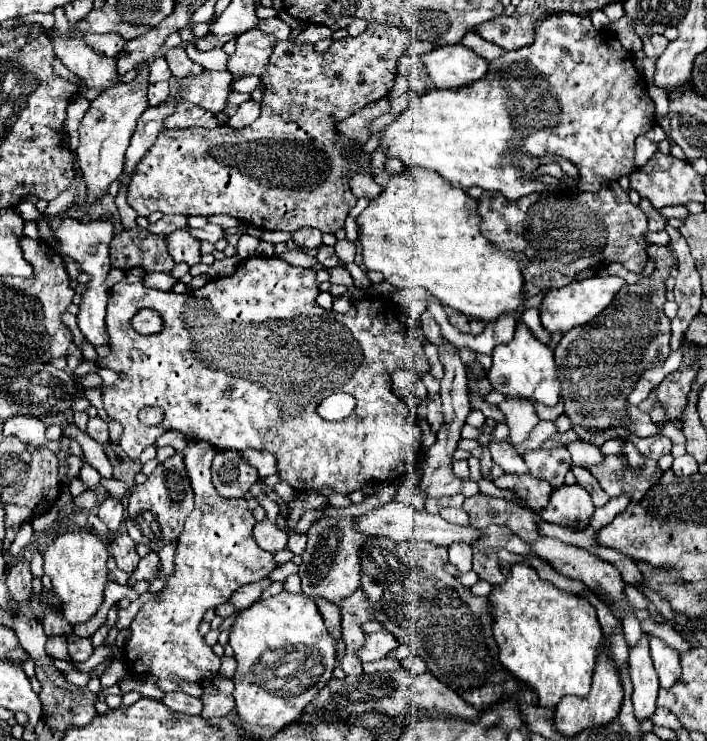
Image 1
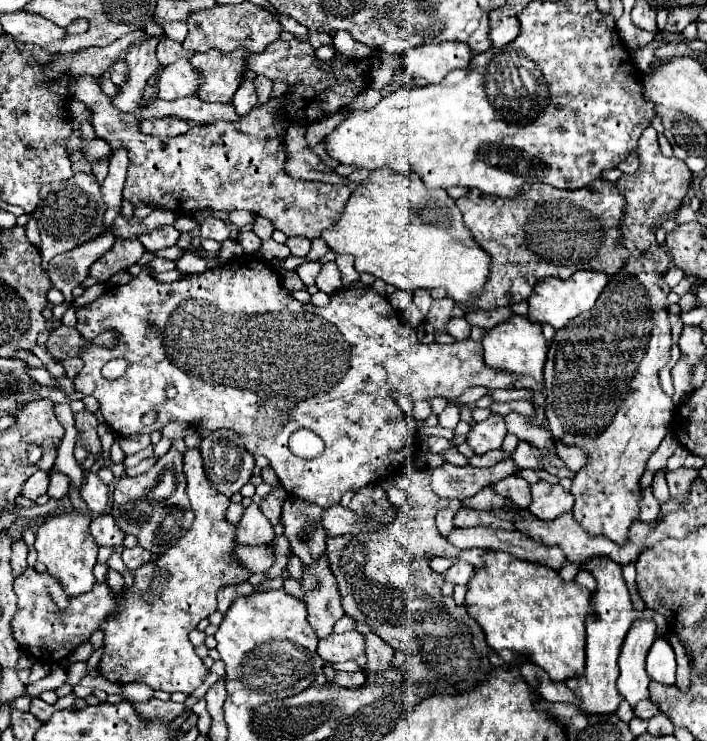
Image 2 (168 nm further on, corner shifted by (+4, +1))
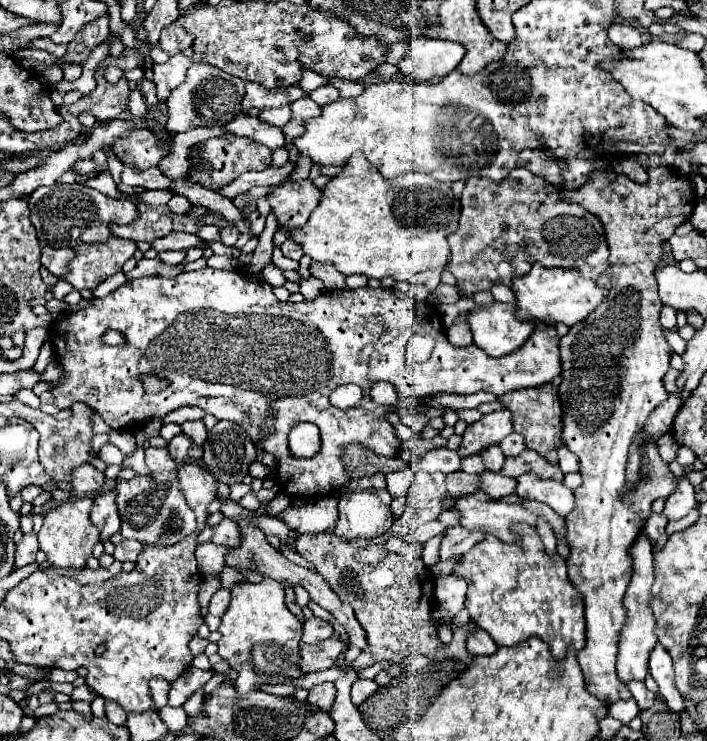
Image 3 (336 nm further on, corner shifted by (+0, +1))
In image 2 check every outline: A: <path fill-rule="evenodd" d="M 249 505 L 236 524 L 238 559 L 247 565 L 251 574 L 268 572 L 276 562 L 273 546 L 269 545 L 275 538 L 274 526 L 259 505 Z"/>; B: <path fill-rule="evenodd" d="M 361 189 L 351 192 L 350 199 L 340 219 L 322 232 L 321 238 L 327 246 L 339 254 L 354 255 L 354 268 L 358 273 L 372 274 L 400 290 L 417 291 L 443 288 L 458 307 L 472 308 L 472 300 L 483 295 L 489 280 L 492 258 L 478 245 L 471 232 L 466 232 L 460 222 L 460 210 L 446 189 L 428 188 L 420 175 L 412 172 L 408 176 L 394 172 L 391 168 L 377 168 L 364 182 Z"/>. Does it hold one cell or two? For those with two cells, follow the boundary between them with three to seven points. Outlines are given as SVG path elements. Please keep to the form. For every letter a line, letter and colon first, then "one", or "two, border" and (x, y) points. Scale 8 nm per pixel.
A: two, border (268, 544), (258, 546), (239, 545)
B: one

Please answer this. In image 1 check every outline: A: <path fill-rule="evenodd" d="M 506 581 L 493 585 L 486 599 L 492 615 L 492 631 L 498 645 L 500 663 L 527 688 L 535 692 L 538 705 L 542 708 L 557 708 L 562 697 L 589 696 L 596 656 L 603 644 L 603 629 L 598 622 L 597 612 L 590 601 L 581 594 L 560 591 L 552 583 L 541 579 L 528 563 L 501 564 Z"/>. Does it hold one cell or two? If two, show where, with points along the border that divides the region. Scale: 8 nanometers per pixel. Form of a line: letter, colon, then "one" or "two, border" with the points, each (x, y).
A: one

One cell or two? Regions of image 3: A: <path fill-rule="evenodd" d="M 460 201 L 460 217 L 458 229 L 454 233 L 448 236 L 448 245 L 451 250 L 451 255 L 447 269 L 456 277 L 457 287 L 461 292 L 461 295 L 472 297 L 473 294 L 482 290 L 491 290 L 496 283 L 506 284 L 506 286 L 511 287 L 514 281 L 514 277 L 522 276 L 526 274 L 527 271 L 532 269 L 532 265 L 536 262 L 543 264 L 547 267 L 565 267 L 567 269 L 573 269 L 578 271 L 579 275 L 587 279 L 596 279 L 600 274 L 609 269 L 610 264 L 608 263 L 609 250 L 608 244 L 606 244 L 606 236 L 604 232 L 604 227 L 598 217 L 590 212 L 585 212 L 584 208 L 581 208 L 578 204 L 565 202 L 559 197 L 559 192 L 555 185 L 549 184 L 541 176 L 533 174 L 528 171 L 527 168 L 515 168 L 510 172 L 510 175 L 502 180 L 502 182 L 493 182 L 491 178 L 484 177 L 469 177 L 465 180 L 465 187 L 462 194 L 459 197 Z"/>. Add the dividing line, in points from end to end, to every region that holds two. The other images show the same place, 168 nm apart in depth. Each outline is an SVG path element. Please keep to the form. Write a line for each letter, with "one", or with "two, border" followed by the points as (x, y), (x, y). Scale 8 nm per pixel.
A: one

